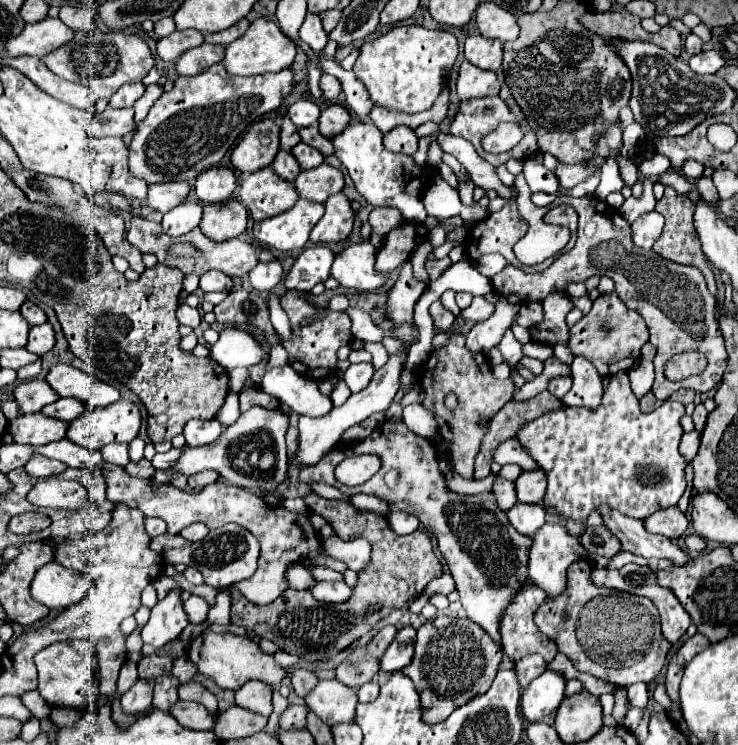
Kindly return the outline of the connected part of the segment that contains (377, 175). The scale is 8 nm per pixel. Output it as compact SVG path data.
M372 122L352 124L342 134L334 136L332 142L336 148L336 158L348 168L348 174L354 180L356 190L372 206L396 206L406 222L424 222L426 212L422 208L420 192L426 180L432 176L432 168L418 168L410 156L388 152L382 146L382 132Z

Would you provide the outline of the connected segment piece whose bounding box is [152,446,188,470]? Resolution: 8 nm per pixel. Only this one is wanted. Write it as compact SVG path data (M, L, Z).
M184 446L182 450L172 448L172 450L170 450L170 452L166 452L166 454L156 454L156 456L152 458L152 466L154 466L156 470L166 470L168 466L176 464L176 460L180 458L180 454L182 454L186 448L188 448L188 446Z

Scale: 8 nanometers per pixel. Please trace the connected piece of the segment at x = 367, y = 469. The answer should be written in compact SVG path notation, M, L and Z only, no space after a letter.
M376 455L352 456L338 464L335 468L335 477L346 486L357 486L370 480L380 467L381 460Z

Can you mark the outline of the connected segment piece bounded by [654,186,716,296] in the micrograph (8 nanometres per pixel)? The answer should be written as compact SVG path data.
M666 188L664 190L664 198L656 204L656 212L660 212L664 218L666 218L666 224L664 224L664 232L662 236L656 240L654 244L654 252L660 254L662 258L668 258L672 262L678 262L678 264L684 264L684 266L696 266L704 272L704 278L706 278L706 284L708 284L708 290L712 292L712 296L716 296L716 282L714 282L714 272L712 268L708 266L708 260L700 248L700 238L696 234L696 228L692 224L692 216L694 216L694 202L686 196L686 194L678 194L674 188Z

